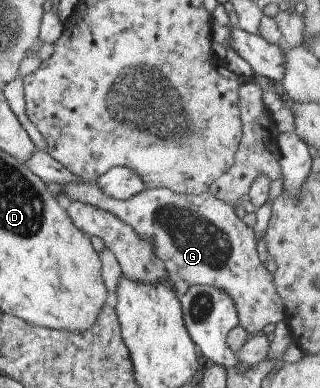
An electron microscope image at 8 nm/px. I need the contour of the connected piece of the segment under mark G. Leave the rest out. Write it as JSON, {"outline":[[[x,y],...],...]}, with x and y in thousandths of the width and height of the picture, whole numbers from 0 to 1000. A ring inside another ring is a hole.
{"outline":[[[231,461],[225,472],[191,479],[184,500],[197,500],[219,518],[244,515],[256,526],[281,526],[347,546],[388,577],[406,582],[438,619],[472,626],[481,655],[516,688],[519,701],[547,719],[575,722],[591,735],[669,737],[706,753],[731,784],[747,838],[778,866],[816,861],[831,835],[863,835],[888,825],[888,786],[856,742],[853,711],[813,680],[800,657],[788,588],[769,582],[756,564],[738,557],[722,528],[681,515],[653,492],[616,503],[575,503],[538,495],[525,485],[463,485],[413,510],[375,515],[331,505],[300,477],[250,474]]]}

